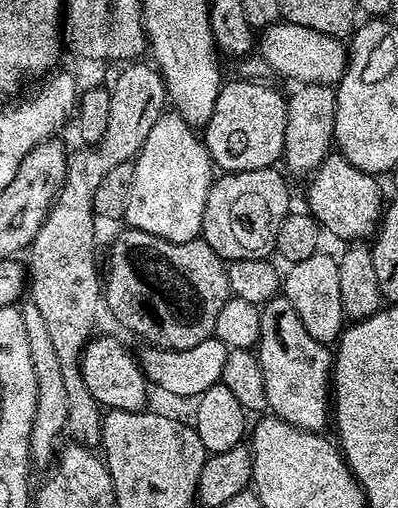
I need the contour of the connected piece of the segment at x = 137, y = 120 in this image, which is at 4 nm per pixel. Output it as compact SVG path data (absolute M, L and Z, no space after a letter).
M130 62L110 88L110 109L108 110L108 130L104 138L93 146L79 147L79 152L71 151L66 161L66 181L50 207L50 213L40 226L36 238L28 249L28 296L40 310L44 326L60 361L60 371L64 374L64 394L68 394L68 418L66 432L76 444L94 446L102 438L102 418L100 405L92 398L82 377L82 351L95 335L94 323L98 320L98 307L104 304L104 280L100 275L100 264L94 261L94 191L104 174L112 166L129 164L144 146L148 130L168 108L166 83L153 63Z

